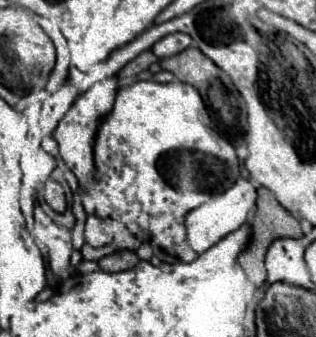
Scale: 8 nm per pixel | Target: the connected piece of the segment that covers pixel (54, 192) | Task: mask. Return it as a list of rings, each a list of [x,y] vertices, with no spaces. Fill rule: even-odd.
[[[48,178],[46,184],[44,184],[44,200],[46,200],[56,212],[64,212],[64,210],[66,210],[64,190],[62,190],[62,186],[60,186],[56,180],[52,180],[52,178]]]

